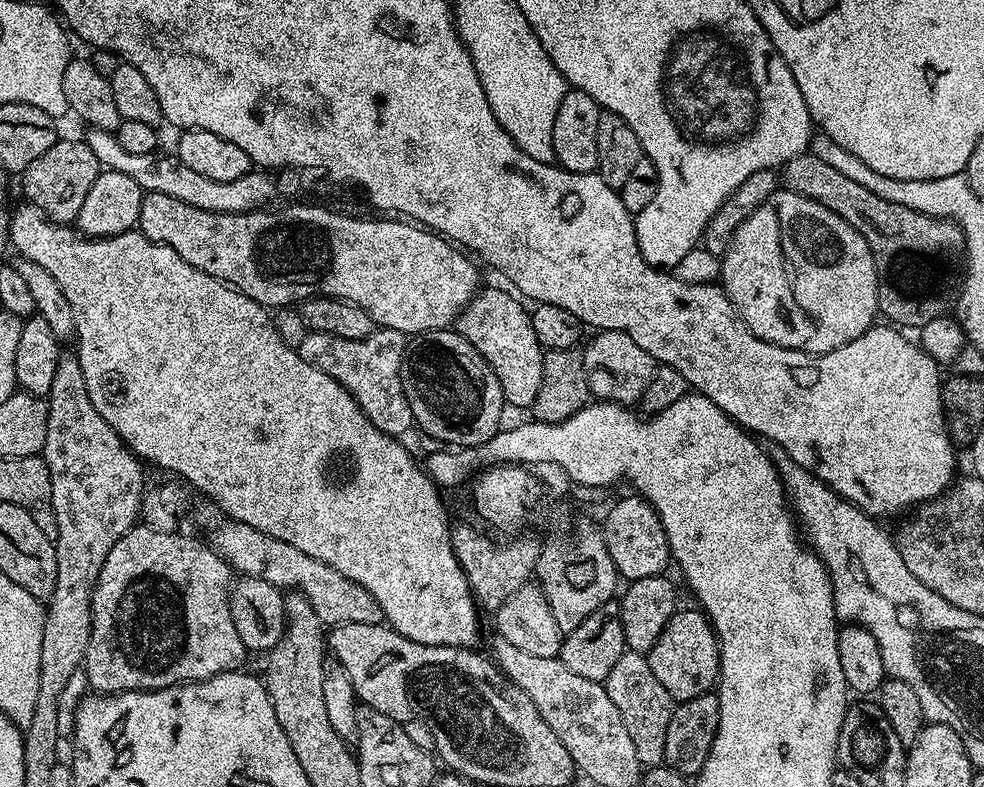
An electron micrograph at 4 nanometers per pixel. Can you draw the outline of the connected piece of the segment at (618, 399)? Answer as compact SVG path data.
M600 330L593 336L596 337L582 348L589 393L600 402L635 405L642 398L646 386L650 386L650 378L654 378L658 366L656 359L646 354L646 350L624 332Z

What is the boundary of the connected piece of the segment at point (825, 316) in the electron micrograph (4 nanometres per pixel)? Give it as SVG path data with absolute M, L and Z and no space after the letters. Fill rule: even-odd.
M787 190L773 192L771 196L766 198L766 202L762 202L762 206L758 206L758 210L754 210L754 214L750 214L750 218L746 218L746 222L742 222L742 226L738 226L727 254L720 261L718 280L728 295L728 300L744 320L744 325L758 339L777 344L783 348L793 348L796 352L808 352L811 356L821 356L838 346L846 346L846 342L854 342L854 338L862 335L867 328L873 327L875 320L872 319L877 319L878 316L880 295L876 285L876 267L866 238L862 238L862 234L858 234L858 230L854 230L854 226L850 226L850 222L838 218L838 214L834 214L834 210L826 210L826 206L822 206L797 192Z

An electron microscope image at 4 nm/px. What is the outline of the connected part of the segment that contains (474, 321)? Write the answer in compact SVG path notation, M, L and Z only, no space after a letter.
M486 288L477 291L468 301L467 308L454 325L455 331L464 336L466 342L470 342L470 346L474 346L474 350L478 350L478 354L482 354L485 362L492 367L504 391L505 401L511 407L513 404L516 408L531 409L544 381L544 352L534 334L529 309L524 309L511 291Z

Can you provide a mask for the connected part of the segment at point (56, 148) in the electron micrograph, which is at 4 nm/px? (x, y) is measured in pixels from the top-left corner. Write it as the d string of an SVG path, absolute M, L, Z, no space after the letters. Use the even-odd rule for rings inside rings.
M57 139L56 144L50 146L50 150L46 150L46 154L42 154L42 158L35 160L22 174L27 203L42 210L55 224L71 225L101 171L98 158L94 158L94 150L90 150L83 139Z

